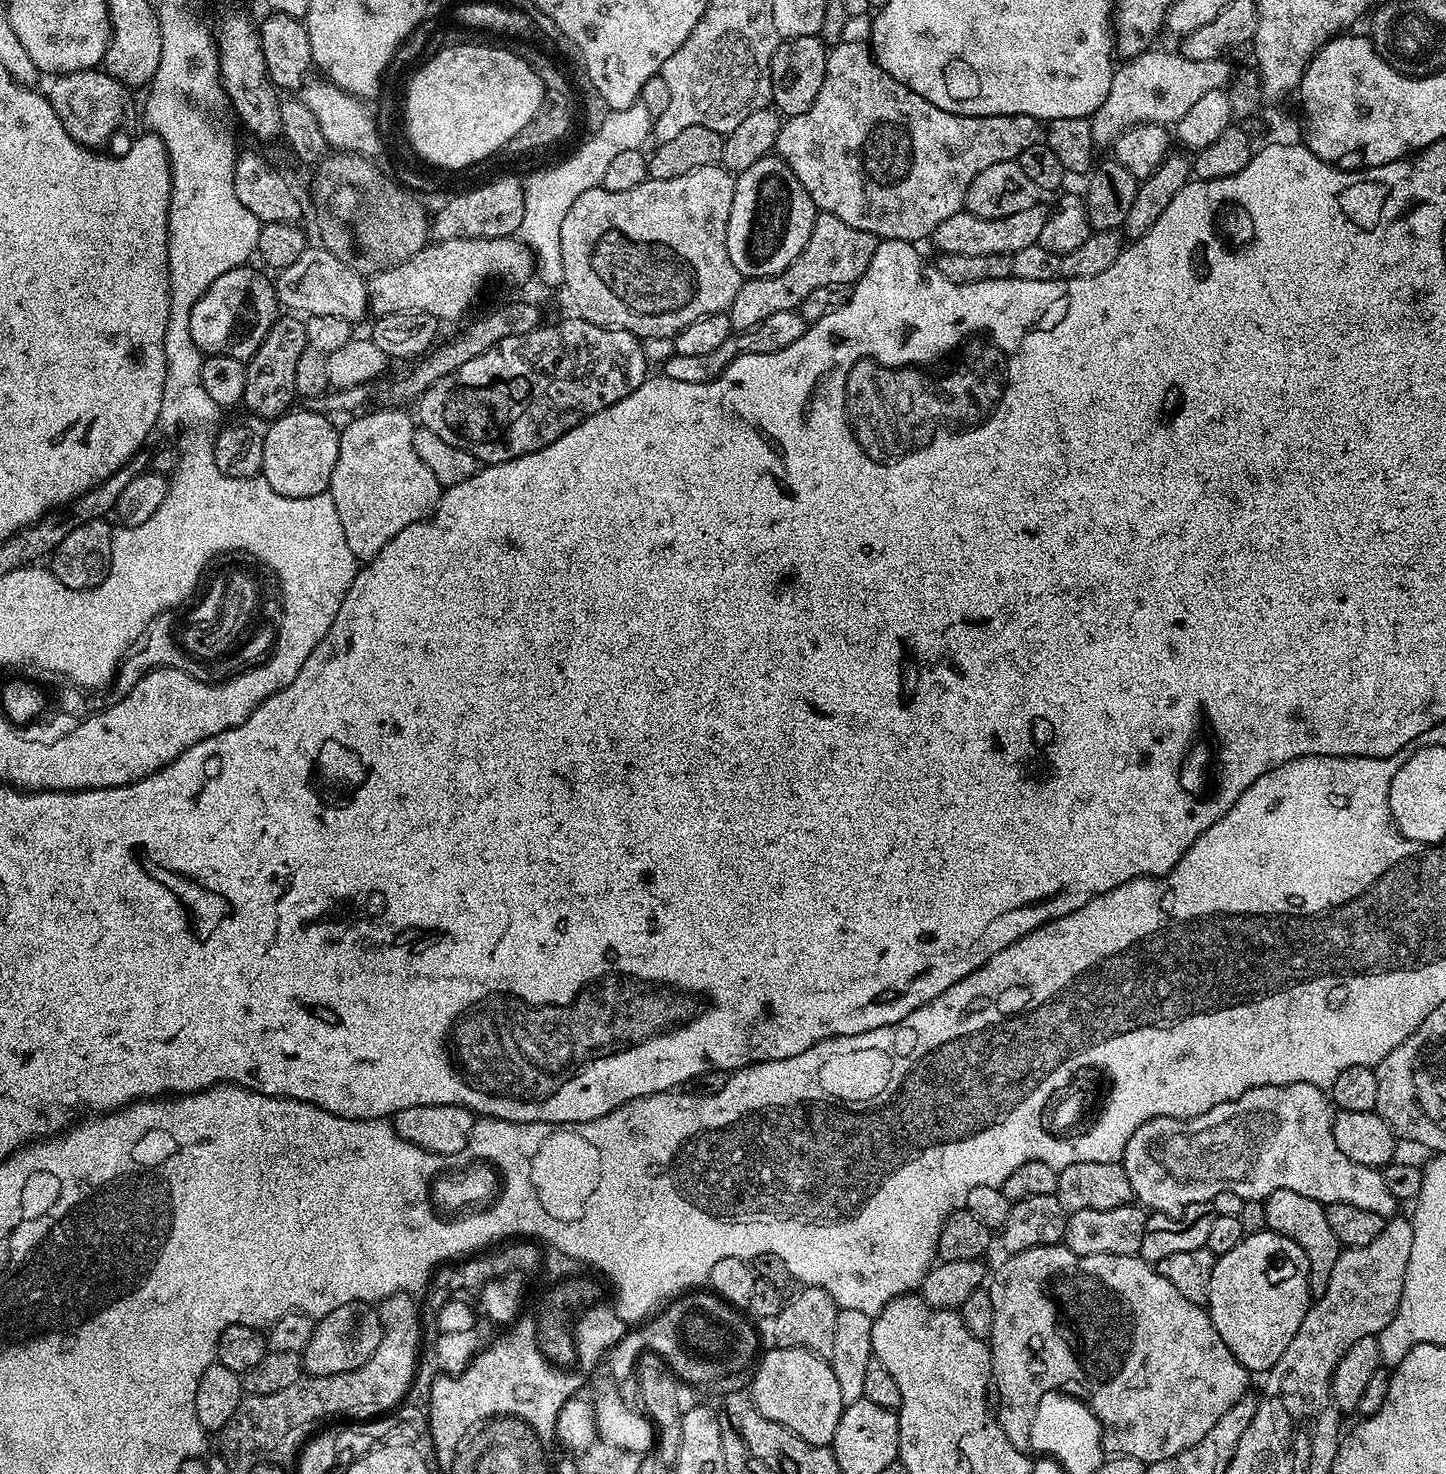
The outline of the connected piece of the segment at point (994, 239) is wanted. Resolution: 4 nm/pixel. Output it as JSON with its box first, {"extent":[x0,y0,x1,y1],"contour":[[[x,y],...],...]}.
{"extent":[930,202,1049,256],"contour":[[[1037,202],[1030,210],[1022,210],[1019,214],[1010,214],[1010,218],[978,218],[966,210],[961,210],[942,226],[938,226],[930,237],[936,243],[937,253],[958,254],[966,256],[1011,256],[1018,250],[1031,244],[1040,243],[1042,226],[1046,226],[1049,209]]]}

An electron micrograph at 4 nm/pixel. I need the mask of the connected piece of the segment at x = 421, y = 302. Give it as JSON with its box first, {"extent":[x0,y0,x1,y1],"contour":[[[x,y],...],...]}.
{"extent":[368,236,534,322],"contour":[[[503,236],[493,240],[442,240],[425,246],[406,262],[381,272],[373,272],[368,281],[368,310],[373,317],[386,314],[413,312],[430,314],[441,322],[456,320],[476,300],[476,295],[484,288],[487,280],[505,280],[508,284],[520,284],[523,280],[533,279],[534,257],[528,247],[519,239]]]}

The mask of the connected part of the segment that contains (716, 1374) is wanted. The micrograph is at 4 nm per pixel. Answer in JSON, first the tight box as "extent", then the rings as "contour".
{"extent":[607,1290,760,1384],"contour":[[[692,1290],[675,1297],[671,1303],[661,1307],[651,1318],[628,1330],[624,1337],[607,1352],[608,1372],[616,1380],[630,1379],[631,1381],[642,1354],[651,1354],[659,1357],[667,1365],[671,1375],[677,1381],[685,1380],[688,1384],[712,1384],[715,1380],[724,1380],[727,1376],[742,1371],[748,1363],[751,1365],[757,1359],[756,1347],[759,1346],[760,1340],[756,1337],[755,1326],[757,1327],[741,1309],[728,1304],[721,1296],[708,1290]]]}

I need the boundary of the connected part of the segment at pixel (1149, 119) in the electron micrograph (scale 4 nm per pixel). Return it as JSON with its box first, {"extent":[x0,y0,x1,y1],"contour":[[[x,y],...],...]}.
{"extent":[1090,50,1234,146],"contour":[[[1149,50],[1140,56],[1125,59],[1124,65],[1121,68],[1119,65],[1113,71],[1110,94],[1106,94],[1102,106],[1098,106],[1098,110],[1094,110],[1090,117],[1092,137],[1098,146],[1111,146],[1123,132],[1128,128],[1133,128],[1135,124],[1174,126],[1182,118],[1182,114],[1186,114],[1186,110],[1190,110],[1190,106],[1194,106],[1194,102],[1198,102],[1204,95],[1210,94],[1210,90],[1224,88],[1233,79],[1234,74],[1232,74],[1231,66],[1227,64],[1229,62],[1227,59],[1195,60],[1194,58],[1186,58],[1179,50],[1173,50],[1173,52],[1156,51]]]}

